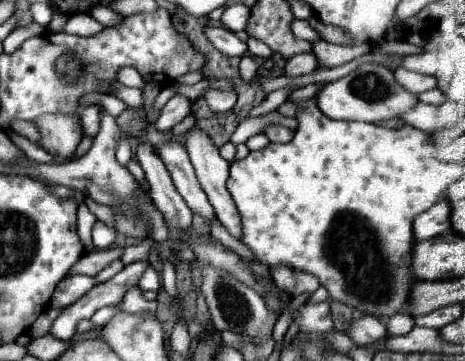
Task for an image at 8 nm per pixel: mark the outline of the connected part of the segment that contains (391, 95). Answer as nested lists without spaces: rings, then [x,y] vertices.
[[[363,63],[343,79],[337,79],[333,83],[325,83],[323,89],[317,93],[317,107],[321,113],[325,113],[331,119],[345,119],[345,121],[367,121],[377,123],[383,119],[399,117],[401,113],[409,111],[417,103],[417,95],[405,91],[395,79],[393,71],[375,65],[375,63]]]

